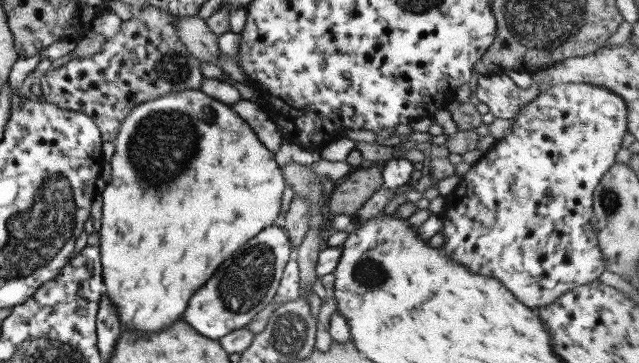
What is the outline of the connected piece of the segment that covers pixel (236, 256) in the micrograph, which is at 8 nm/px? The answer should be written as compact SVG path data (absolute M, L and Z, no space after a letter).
M274 224L260 230L244 245L237 247L231 256L226 256L208 281L192 293L186 302L182 320L206 339L218 341L222 336L245 325L275 294L284 266L292 259L290 244L283 228Z

